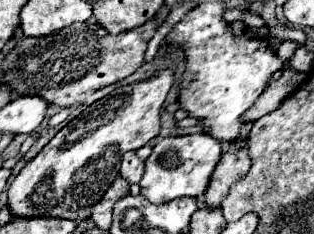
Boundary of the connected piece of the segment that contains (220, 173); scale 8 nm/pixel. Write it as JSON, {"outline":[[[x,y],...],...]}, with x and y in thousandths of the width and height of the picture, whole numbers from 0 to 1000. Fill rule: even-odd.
{"outline":[[[755,598],[729,615],[729,641],[704,667],[704,692],[691,701],[678,761],[666,778],[666,803],[653,821],[653,872],[666,889],[704,889],[710,846],[729,829],[736,795],[787,744],[799,718],[799,675],[787,658],[787,615],[780,598]]]}

